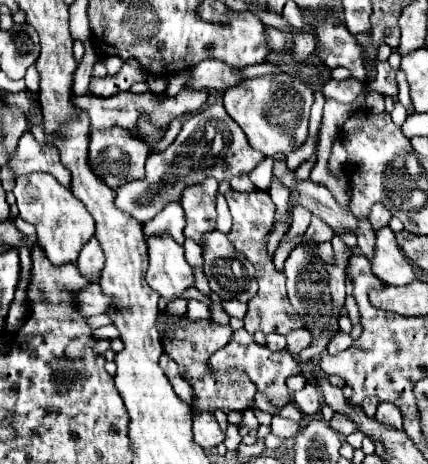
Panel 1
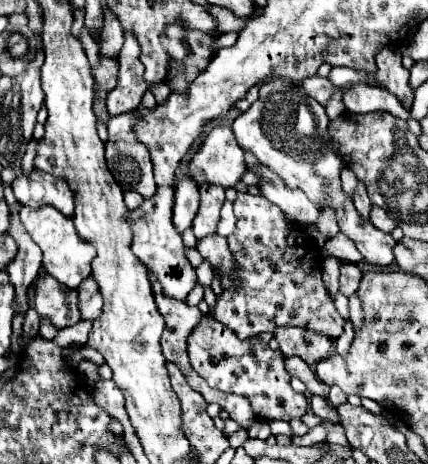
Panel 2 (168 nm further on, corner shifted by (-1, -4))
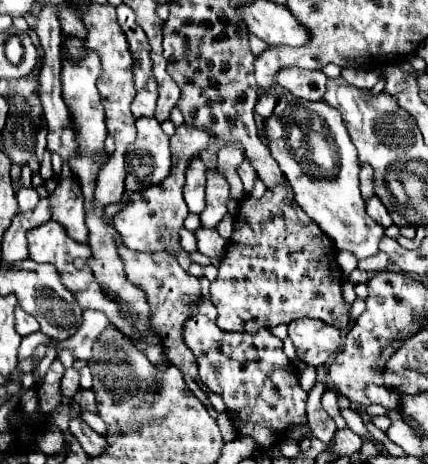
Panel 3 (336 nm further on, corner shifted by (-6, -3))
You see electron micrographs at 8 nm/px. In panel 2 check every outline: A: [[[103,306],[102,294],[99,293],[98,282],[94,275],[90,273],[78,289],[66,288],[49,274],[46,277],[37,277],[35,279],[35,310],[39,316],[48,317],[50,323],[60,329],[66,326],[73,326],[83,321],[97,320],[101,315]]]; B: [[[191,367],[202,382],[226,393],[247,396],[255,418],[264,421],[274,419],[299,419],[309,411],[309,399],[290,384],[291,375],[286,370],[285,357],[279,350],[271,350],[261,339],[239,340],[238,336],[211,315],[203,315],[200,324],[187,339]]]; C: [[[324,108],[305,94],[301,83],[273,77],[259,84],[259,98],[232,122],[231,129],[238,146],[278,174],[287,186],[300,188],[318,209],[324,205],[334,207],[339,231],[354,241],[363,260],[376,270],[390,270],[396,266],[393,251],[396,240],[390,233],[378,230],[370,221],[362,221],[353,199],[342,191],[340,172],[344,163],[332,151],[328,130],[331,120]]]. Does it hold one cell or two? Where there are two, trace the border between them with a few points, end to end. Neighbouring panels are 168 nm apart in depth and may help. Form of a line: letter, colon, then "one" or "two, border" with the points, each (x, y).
A: two, border (77, 289), (78, 312), (81, 319)
B: one
C: one

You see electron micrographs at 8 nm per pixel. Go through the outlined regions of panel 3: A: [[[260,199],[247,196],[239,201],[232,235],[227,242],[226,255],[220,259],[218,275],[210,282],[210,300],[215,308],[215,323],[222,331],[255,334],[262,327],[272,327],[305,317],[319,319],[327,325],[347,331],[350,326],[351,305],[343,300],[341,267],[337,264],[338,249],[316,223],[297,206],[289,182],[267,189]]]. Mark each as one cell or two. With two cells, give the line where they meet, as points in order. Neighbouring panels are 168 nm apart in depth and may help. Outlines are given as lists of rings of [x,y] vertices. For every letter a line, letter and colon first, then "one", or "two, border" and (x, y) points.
A: one

